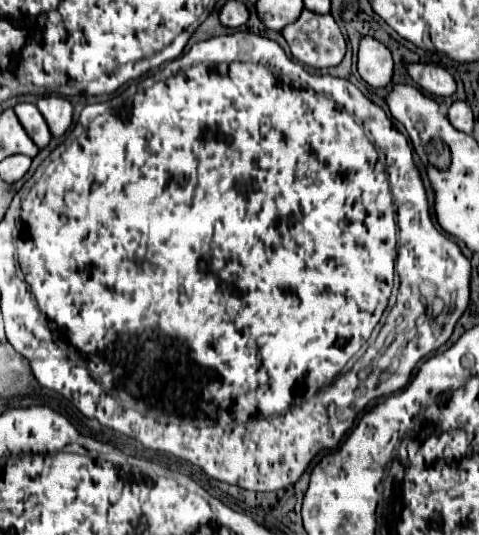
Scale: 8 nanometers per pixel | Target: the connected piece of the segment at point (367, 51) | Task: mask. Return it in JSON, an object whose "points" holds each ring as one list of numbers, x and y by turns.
{"points":[[363,36,359,42,357,70,369,86,387,86,393,76,393,58,389,48,371,36]]}

